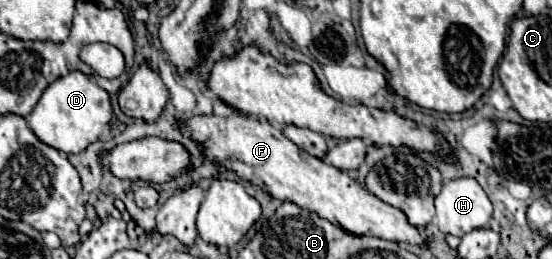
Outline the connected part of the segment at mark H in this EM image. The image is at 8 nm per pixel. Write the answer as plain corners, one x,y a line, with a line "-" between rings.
456,178
456,180
444,180
442,192
434,200
436,204
436,216
434,222
440,228
442,234
452,234
462,238
464,234
478,230
478,228
490,228
492,220
492,204
486,196
486,192
480,188
480,184
474,178

